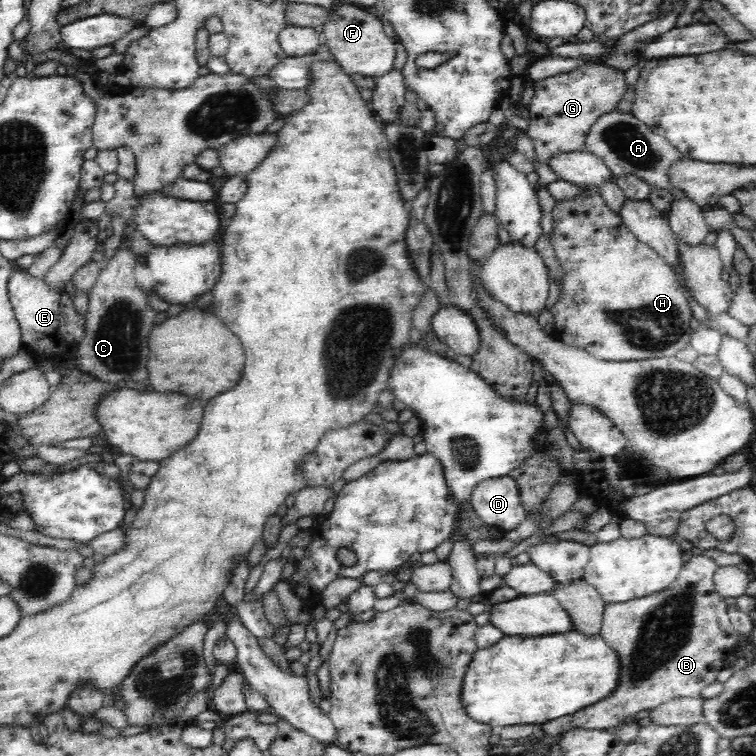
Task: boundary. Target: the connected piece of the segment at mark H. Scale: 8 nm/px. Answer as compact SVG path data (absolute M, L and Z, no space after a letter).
M578 183L572 198L556 201L548 240L558 264L558 300L549 309L554 318L554 335L567 348L584 350L603 362L631 362L668 358L688 344L693 308L681 288L677 273L651 246L643 243L608 206L599 187Z

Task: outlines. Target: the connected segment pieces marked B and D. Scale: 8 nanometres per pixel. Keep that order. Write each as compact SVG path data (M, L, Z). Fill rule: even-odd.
M696 555L682 566L678 578L668 589L657 594L636 598L629 602L606 604L600 621L599 634L611 644L622 659L622 686L608 701L596 704L575 714L540 723L542 736L562 736L570 730L604 730L616 726L627 717L644 710L656 708L676 698L698 698L708 684L718 680L718 672L724 668L724 659L742 644L741 635L736 632L726 613L726 603L716 591L714 578L719 566L714 559Z
M512 475L480 482L470 500L481 522L512 530L526 515L520 487Z

